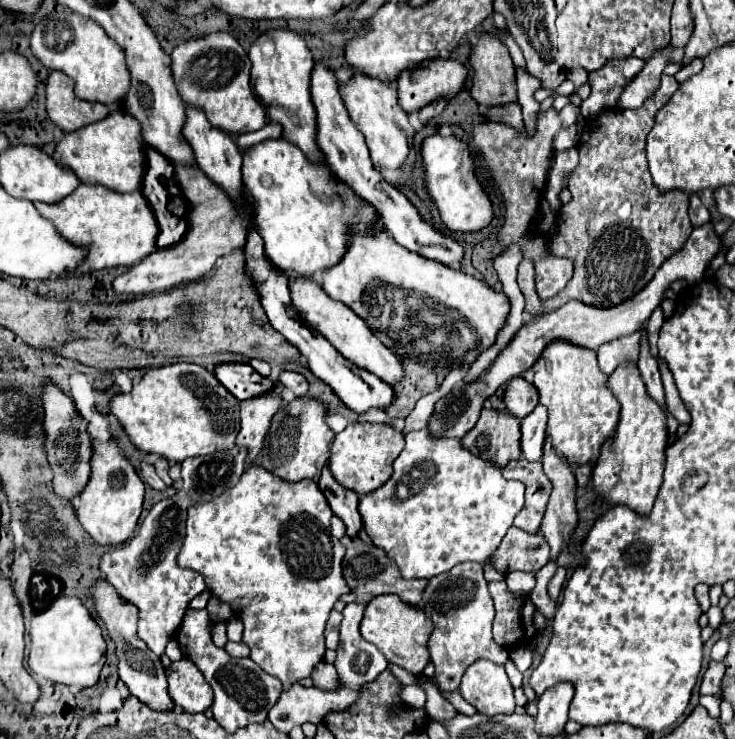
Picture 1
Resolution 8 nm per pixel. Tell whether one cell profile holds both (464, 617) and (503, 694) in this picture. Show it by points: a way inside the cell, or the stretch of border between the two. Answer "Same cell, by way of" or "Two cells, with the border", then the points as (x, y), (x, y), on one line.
Two cells, with the border (459, 689), (463, 674), (476, 661), (485, 659), (498, 664), (500, 667), (505, 667)

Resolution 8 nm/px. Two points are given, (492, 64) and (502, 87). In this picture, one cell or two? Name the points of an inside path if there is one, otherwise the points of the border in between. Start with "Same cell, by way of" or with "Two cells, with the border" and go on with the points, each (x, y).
Same cell, by way of (497, 74)

